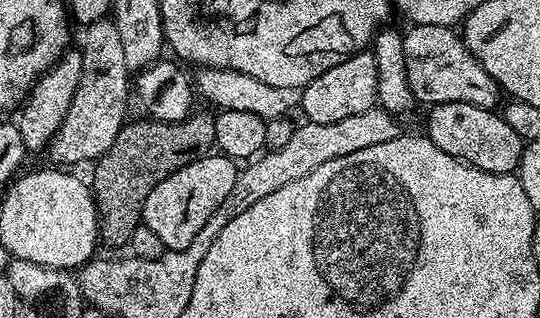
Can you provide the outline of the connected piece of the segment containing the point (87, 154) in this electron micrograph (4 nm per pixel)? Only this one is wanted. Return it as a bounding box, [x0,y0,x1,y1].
[48,19,132,166]

